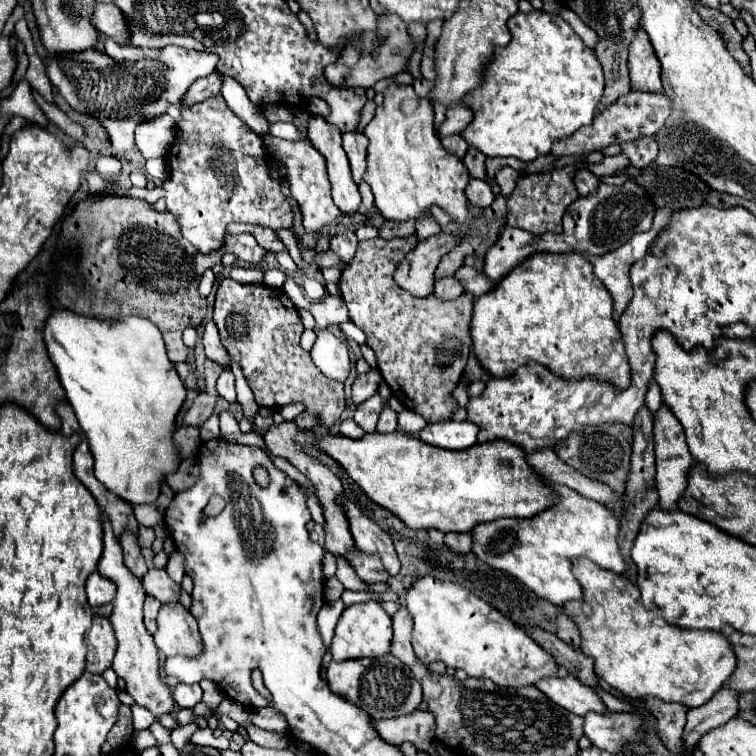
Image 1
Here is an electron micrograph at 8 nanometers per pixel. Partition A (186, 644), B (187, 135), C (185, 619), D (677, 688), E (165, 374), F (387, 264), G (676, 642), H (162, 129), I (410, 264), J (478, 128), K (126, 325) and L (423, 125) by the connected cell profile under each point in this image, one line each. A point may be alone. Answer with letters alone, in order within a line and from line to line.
A C
B
D G
E K
F
H
I
J
L

